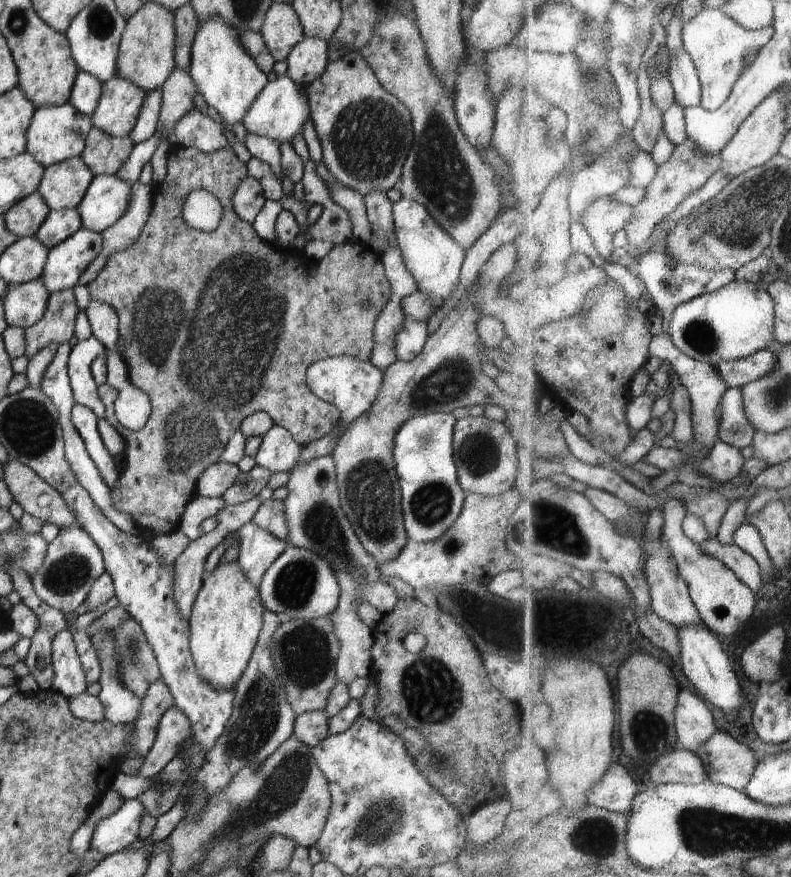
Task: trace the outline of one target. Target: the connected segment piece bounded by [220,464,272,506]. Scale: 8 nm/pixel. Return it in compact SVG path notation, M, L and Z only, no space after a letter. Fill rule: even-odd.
M258 464L248 472L240 471L234 484L222 494L220 500L224 500L226 506L244 504L256 498L266 488L271 476L272 472L268 472Z

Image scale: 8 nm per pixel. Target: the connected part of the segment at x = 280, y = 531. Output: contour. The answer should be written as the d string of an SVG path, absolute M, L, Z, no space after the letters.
M272 497L260 503L253 520L258 528L264 528L274 538L278 538L280 542L286 542L286 545L289 546L288 522L286 522L284 508L284 502L274 500Z

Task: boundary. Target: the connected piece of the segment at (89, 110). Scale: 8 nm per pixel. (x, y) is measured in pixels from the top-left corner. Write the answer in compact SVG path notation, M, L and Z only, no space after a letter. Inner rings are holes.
M78 68L74 84L70 94L69 103L74 106L80 114L92 116L98 108L98 100L102 90L101 83L88 72Z

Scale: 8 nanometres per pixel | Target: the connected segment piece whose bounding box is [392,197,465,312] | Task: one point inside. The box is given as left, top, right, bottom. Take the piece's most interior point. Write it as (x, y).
(432, 258)

